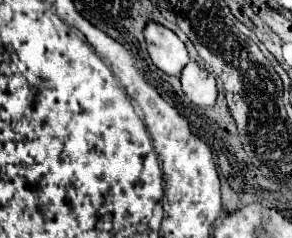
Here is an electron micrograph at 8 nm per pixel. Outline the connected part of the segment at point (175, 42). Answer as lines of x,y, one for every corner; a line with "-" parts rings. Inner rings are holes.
154,22
144,28
144,36
154,66
168,76
180,76
188,64
188,50
184,42
172,30

